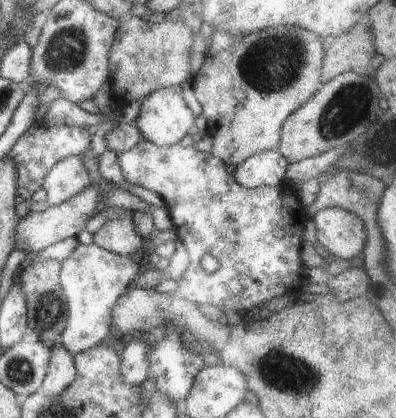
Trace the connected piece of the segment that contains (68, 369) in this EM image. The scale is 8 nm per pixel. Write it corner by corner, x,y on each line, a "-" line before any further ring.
62,344
53,348
48,372
40,390
46,396
61,395
76,378
74,358

